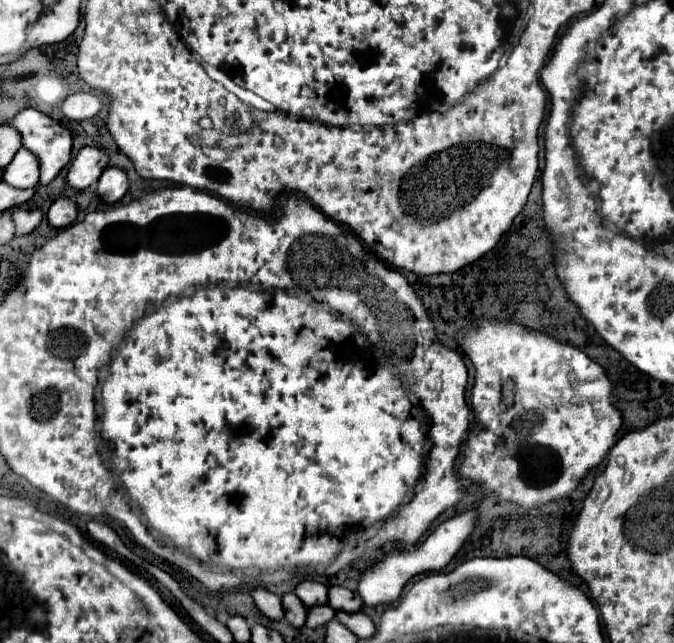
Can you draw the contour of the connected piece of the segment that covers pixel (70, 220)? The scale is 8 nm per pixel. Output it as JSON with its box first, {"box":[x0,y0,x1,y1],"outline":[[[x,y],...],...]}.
{"box":[48,198,78,228],"outline":[[[58,198],[48,210],[48,224],[50,228],[68,228],[74,224],[76,216],[78,216],[76,204],[66,198]]]}

